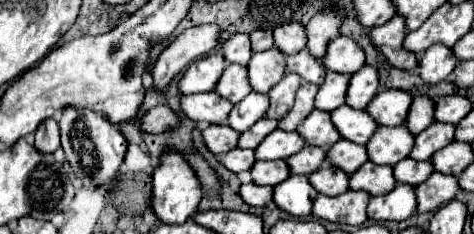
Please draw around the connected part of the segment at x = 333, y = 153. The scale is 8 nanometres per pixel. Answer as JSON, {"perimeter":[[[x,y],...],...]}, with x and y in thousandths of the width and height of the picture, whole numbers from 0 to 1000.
{"perimeter":[[[713,598],[705,624],[696,624],[688,641],[688,692],[700,718],[722,726],[730,744],[747,744],[772,684],[776,684],[772,632],[768,624],[755,624],[747,607]]]}

